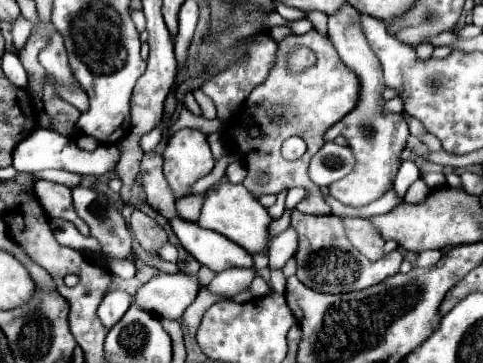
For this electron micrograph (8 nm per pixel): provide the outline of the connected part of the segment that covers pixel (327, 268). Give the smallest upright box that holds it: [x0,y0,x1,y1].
[292,211,402,293]

